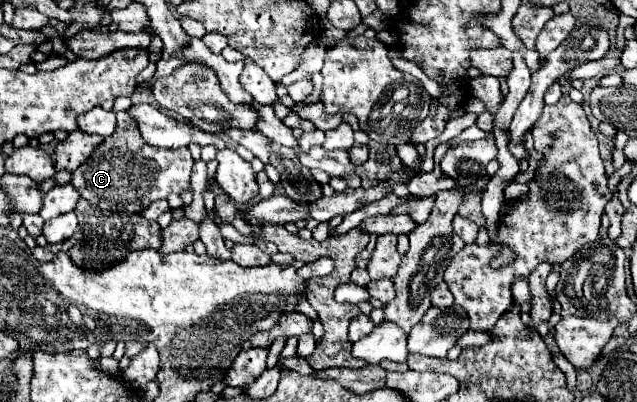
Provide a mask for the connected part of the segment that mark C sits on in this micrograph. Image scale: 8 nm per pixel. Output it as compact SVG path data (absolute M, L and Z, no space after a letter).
M119 111L117 129L81 167L73 171L71 185L83 199L87 199L95 207L141 213L149 203L167 199L169 193L183 193L185 189L189 189L191 169L193 157L189 149L165 151L147 145L129 111Z

